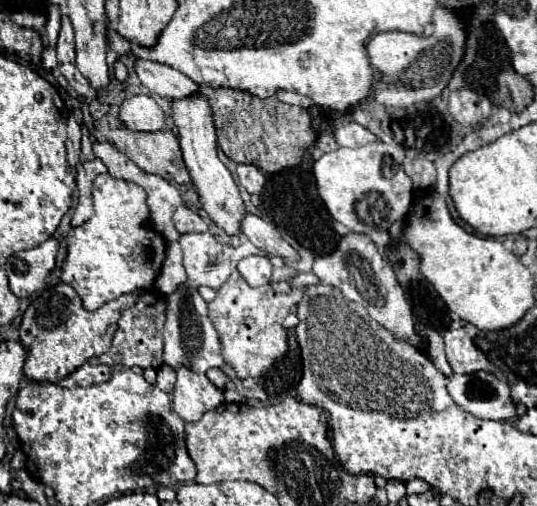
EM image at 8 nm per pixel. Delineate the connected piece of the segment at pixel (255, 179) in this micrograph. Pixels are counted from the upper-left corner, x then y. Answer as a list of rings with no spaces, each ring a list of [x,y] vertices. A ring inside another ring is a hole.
[[[240,163],[236,167],[236,173],[238,173],[238,179],[242,179],[240,185],[248,193],[260,193],[262,191],[262,187],[264,187],[264,175],[262,175],[262,171],[254,163]]]

